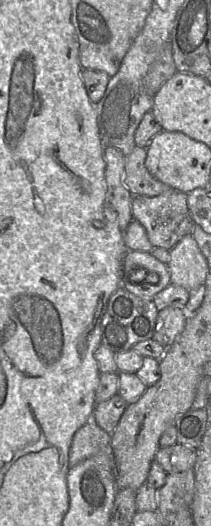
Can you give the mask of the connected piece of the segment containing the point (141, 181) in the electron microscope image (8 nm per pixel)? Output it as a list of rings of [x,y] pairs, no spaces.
[[[135,146],[125,158],[124,184],[134,196],[158,196],[174,190],[154,178],[145,166],[147,149]]]

